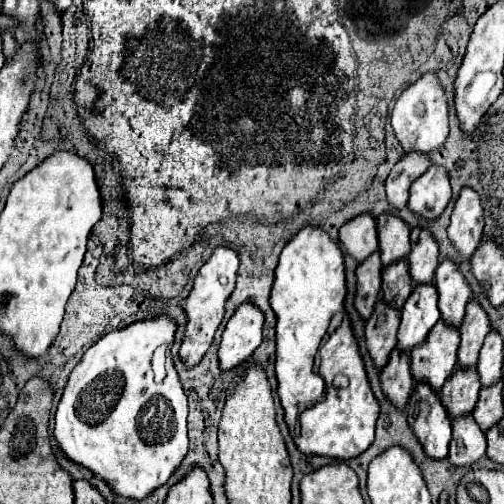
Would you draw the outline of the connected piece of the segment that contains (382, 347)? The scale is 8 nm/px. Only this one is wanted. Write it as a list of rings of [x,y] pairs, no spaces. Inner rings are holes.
[[[378,301],[374,315],[366,321],[366,347],[378,371],[382,371],[390,361],[390,351],[396,343],[398,319],[400,311],[392,309],[384,301]]]

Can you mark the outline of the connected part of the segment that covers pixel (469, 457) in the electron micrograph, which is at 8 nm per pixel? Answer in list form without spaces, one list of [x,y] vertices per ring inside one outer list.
[[[468,415],[452,421],[452,441],[448,461],[454,467],[470,467],[484,455],[486,455],[486,439],[482,431],[478,431],[474,417]]]

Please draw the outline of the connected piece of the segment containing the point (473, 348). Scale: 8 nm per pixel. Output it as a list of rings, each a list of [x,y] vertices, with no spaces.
[[[472,299],[466,307],[466,319],[460,327],[460,347],[458,347],[458,367],[476,367],[478,353],[482,349],[484,337],[490,333],[490,321],[484,309]]]

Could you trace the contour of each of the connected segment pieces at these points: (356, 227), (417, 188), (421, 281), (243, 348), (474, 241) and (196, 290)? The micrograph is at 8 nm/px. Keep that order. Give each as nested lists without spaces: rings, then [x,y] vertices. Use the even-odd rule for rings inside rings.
[[[358,215],[344,223],[340,229],[340,243],[348,255],[362,263],[378,249],[376,221],[370,215]]]
[[[432,165],[410,187],[408,209],[420,219],[434,221],[446,209],[450,197],[452,197],[452,191],[450,191],[448,175],[442,171],[442,167]]]
[[[422,227],[412,229],[410,241],[412,241],[412,251],[408,255],[410,277],[414,285],[430,285],[434,281],[434,271],[438,267],[438,245],[434,237]]]
[[[252,303],[240,305],[236,309],[224,329],[222,343],[218,347],[218,361],[224,373],[240,367],[254,355],[262,343],[262,325],[264,315],[258,307],[252,307]]]
[[[462,189],[450,217],[448,239],[460,253],[464,261],[468,261],[482,241],[482,205],[476,191]]]
[[[218,247],[214,251],[214,255],[202,265],[202,269],[198,271],[198,275],[194,279],[194,287],[184,303],[184,313],[186,313],[188,321],[186,321],[184,341],[180,345],[180,359],[184,361],[184,365],[188,369],[192,369],[200,363],[200,359],[204,357],[204,353],[208,351],[208,347],[214,341],[214,333],[224,317],[224,303],[230,297],[230,293],[234,291],[238,265],[240,265],[240,259],[238,259],[236,251],[226,249],[226,247]]]

